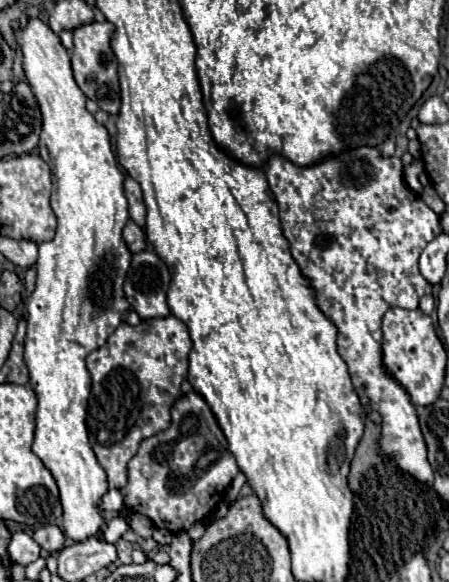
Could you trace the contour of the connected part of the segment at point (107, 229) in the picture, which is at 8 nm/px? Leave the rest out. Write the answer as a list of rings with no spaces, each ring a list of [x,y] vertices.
[[[31,19],[27,23],[25,29],[19,29],[17,31],[17,43],[23,51],[23,69],[25,69],[25,77],[29,81],[29,85],[33,87],[33,93],[39,101],[39,107],[41,107],[41,113],[43,113],[43,131],[41,131],[41,139],[39,139],[39,155],[43,157],[43,161],[49,163],[51,167],[51,179],[53,179],[53,193],[51,193],[51,207],[57,215],[57,233],[55,233],[55,239],[45,243],[45,245],[39,245],[39,259],[37,259],[37,285],[35,285],[35,291],[31,293],[29,297],[29,305],[27,305],[27,311],[29,311],[29,317],[27,317],[27,337],[25,337],[25,363],[29,367],[29,373],[31,373],[31,389],[35,391],[37,399],[39,399],[39,405],[37,405],[37,429],[35,429],[35,441],[33,441],[33,453],[43,461],[43,465],[51,471],[51,475],[55,477],[57,485],[59,485],[59,493],[61,493],[61,505],[63,505],[63,529],[65,529],[65,535],[71,537],[73,541],[77,543],[85,543],[85,539],[89,537],[95,537],[101,533],[105,521],[103,521],[103,511],[101,511],[101,497],[109,491],[109,485],[107,485],[107,479],[105,479],[105,471],[101,469],[101,465],[97,463],[97,457],[89,445],[89,439],[87,439],[87,425],[85,425],[85,417],[87,417],[87,399],[89,399],[89,391],[91,391],[91,377],[89,377],[89,371],[85,367],[85,357],[89,355],[89,349],[83,345],[83,343],[105,343],[107,337],[119,327],[119,323],[123,323],[127,319],[127,313],[129,313],[129,303],[125,301],[125,291],[123,291],[123,281],[125,281],[125,275],[129,271],[129,265],[131,265],[131,257],[133,253],[129,251],[125,239],[123,239],[123,229],[125,229],[125,223],[129,221],[129,211],[127,211],[127,199],[125,199],[125,189],[123,189],[123,181],[125,181],[125,175],[123,171],[119,169],[119,163],[115,159],[115,153],[111,149],[111,137],[107,133],[107,129],[103,125],[99,125],[95,121],[95,117],[85,109],[85,93],[77,87],[75,79],[73,79],[73,69],[71,69],[71,59],[69,59],[69,53],[65,51],[65,47],[61,45],[59,37],[39,19]]]

